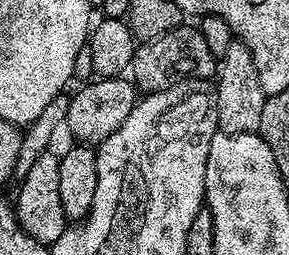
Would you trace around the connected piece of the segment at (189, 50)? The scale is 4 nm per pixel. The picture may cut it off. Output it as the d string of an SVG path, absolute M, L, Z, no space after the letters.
M187 27L174 28L169 30L169 34L140 43L136 47L131 59L129 76L140 93L164 92L174 84L180 84L182 80L205 80L216 75L217 57L209 52L208 43L198 27Z

